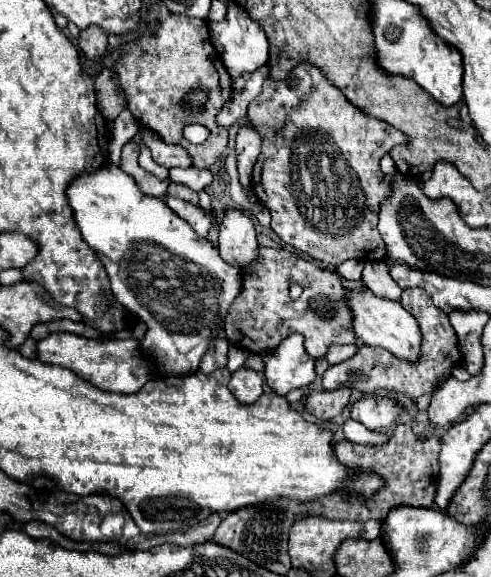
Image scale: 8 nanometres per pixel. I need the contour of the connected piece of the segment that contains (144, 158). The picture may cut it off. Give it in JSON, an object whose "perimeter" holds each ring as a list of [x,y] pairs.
{"perimeter":[[[141,144],[138,161],[141,167],[143,167],[146,171],[155,175],[156,177],[160,177],[160,179],[168,178],[168,169],[154,162],[150,150],[144,144]]]}

